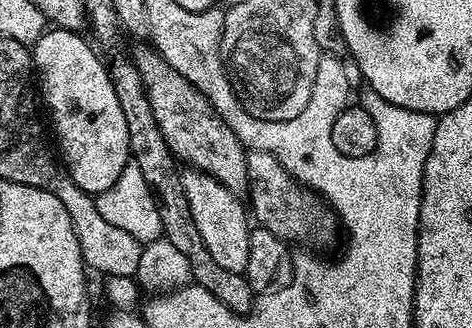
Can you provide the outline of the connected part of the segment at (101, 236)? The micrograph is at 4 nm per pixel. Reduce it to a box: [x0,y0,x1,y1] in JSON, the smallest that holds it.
[54,182,145,278]

